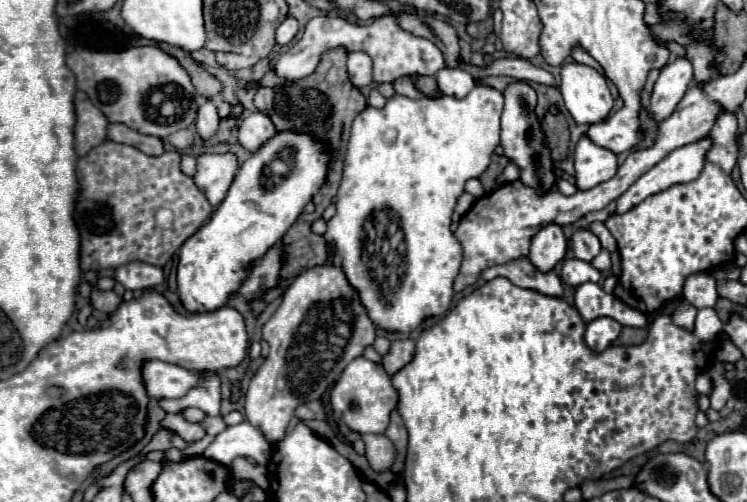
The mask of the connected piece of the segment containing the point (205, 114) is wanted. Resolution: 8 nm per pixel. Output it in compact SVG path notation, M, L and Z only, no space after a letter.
M208 100L206 104L202 104L198 108L198 116L196 116L196 132L208 140L212 138L216 132L218 132L218 126L220 126L220 116L216 112L216 106Z

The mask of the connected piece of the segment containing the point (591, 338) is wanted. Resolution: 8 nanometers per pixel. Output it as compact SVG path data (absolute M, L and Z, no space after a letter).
M596 318L590 324L586 324L584 342L594 352L604 352L620 334L622 326L612 318Z

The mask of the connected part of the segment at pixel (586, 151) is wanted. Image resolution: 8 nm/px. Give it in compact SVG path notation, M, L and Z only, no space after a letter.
M582 136L576 144L574 168L576 168L576 188L590 190L600 182L610 180L616 174L618 162L614 152L600 148L592 144L586 136Z

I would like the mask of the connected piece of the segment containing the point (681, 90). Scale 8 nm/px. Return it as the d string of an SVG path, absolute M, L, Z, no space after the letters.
M684 56L664 66L650 96L650 106L648 106L650 116L656 122L666 120L674 112L676 104L682 100L690 84L692 84L692 64Z

